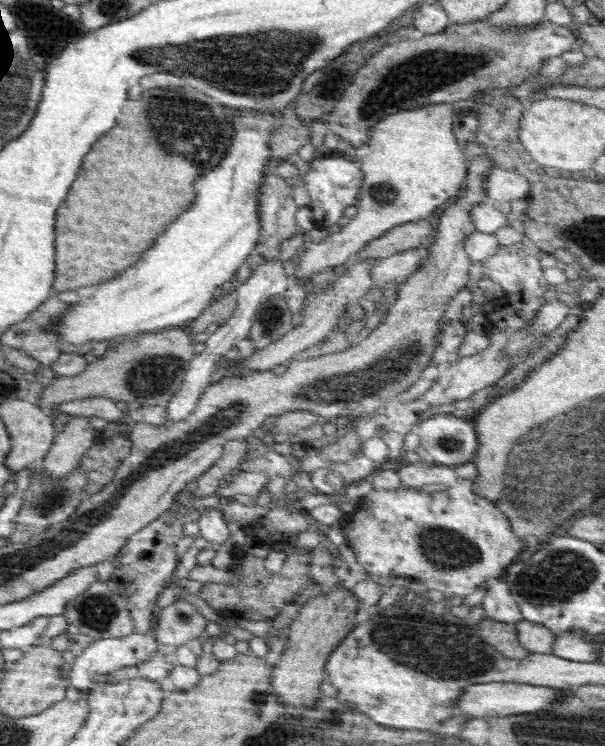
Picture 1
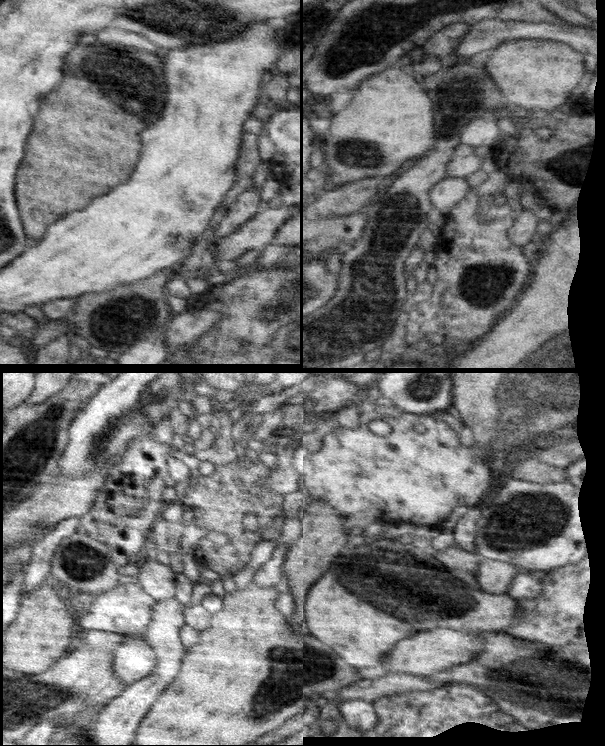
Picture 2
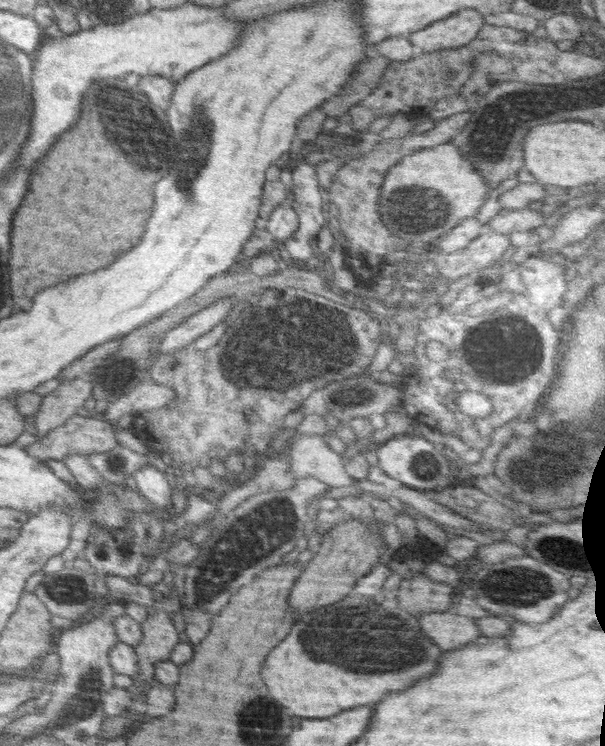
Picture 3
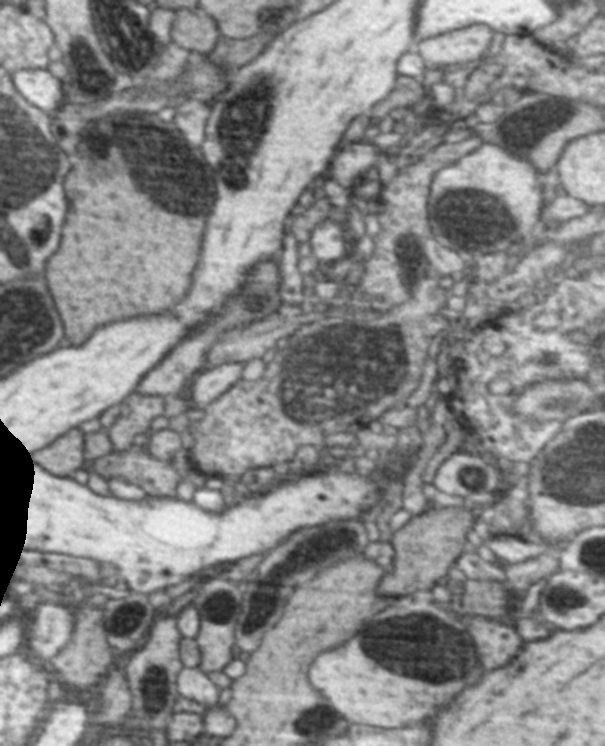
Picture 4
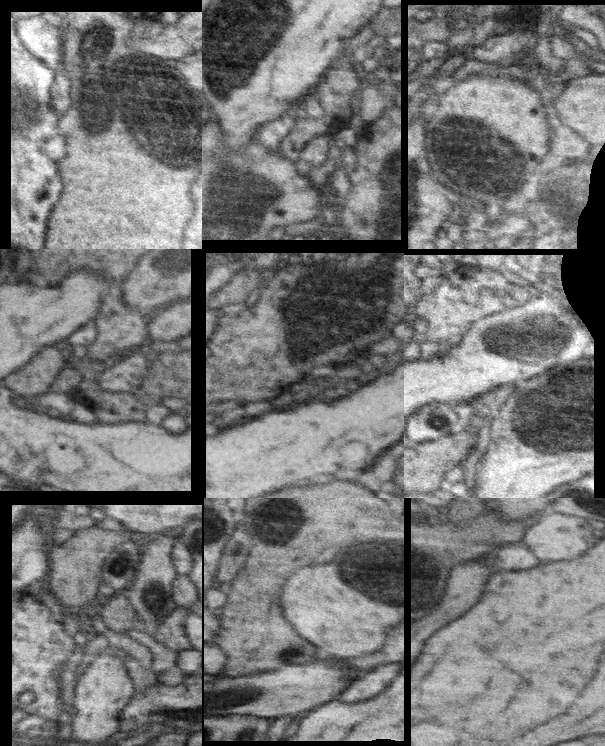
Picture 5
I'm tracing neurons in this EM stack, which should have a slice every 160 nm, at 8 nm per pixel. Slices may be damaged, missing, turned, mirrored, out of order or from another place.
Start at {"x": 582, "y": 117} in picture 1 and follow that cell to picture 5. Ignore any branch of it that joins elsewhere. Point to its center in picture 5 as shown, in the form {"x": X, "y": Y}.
{"x": 604, "y": 108}

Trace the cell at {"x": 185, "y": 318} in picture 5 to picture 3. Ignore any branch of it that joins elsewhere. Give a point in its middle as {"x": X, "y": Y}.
{"x": 201, "y": 323}

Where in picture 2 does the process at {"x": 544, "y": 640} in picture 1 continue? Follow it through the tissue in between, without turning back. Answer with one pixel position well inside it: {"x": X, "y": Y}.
{"x": 495, "y": 577}

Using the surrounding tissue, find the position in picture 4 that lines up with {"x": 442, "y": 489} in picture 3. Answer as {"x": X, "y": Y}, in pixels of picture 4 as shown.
{"x": 495, "y": 498}

